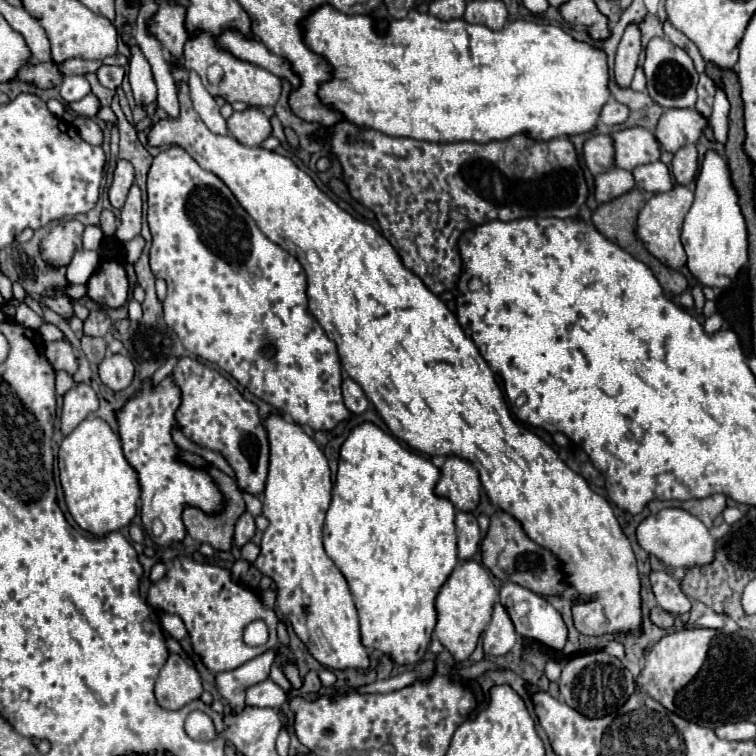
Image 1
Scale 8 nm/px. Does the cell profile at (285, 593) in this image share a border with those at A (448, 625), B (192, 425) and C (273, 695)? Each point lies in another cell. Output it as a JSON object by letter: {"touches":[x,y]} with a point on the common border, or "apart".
{"A":"apart","B":{"touches":[268,456]},"C":"apart"}

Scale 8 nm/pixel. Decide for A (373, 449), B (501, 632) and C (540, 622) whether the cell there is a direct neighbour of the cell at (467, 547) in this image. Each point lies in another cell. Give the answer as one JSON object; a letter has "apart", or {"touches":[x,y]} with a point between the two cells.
{"A":{"touches":[456,537]},"B":"apart","C":"apart"}

